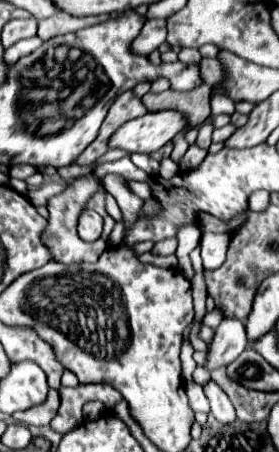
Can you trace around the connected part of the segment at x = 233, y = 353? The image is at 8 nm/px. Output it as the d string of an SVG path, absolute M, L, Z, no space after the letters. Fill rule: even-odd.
M223 318L223 322L217 326L213 346L207 354L207 368L215 370L223 364L231 364L245 348L245 324L237 318Z

